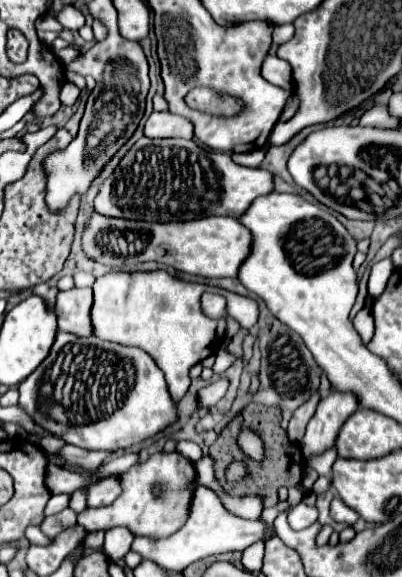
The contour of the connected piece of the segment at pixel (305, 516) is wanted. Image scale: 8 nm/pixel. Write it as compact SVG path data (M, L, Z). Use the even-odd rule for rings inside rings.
M302 502L288 510L288 524L292 530L304 530L312 522L316 522L316 518L318 518L318 510L312 506L306 506Z

